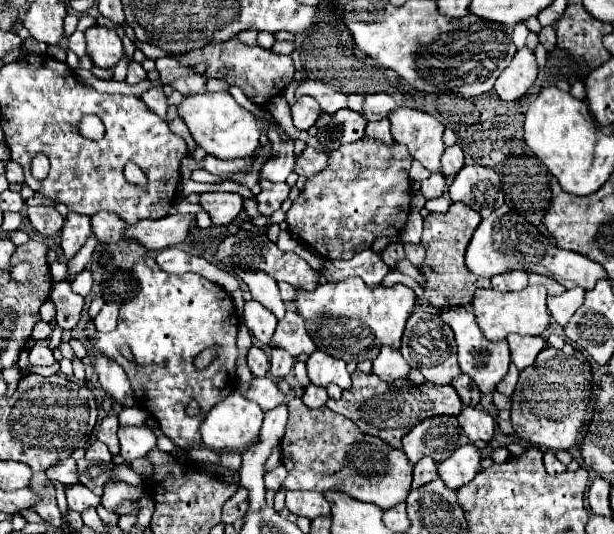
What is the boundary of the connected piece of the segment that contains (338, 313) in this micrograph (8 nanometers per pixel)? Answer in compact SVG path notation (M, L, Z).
M359 277L345 279L339 283L317 285L315 291L297 291L295 297L297 313L305 319L307 331L313 337L317 349L343 359L343 361L365 361L379 355L383 345L399 349L405 323L415 307L415 293L403 283L393 287L369 289Z

